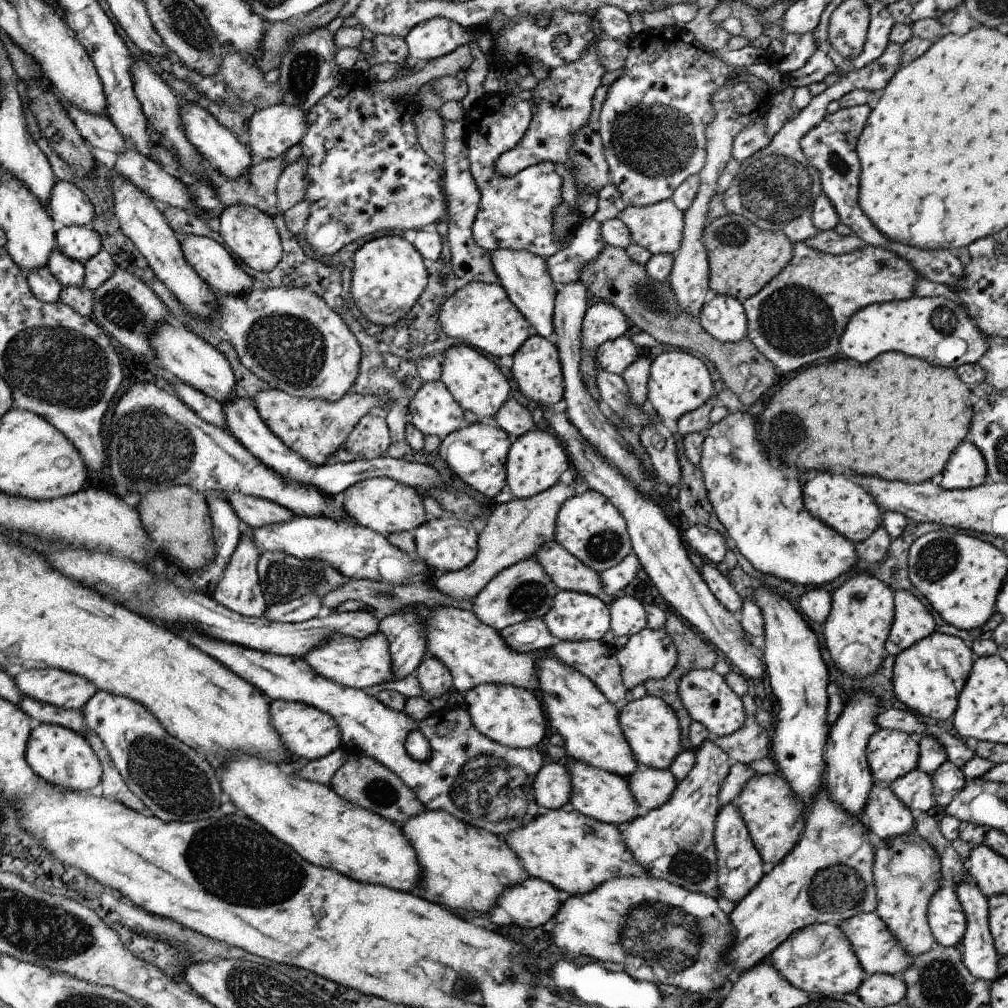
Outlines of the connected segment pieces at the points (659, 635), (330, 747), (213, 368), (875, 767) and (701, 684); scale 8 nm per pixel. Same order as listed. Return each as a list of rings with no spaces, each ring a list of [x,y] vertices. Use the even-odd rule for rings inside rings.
[[[642,629],[617,651],[627,690],[650,679],[663,679],[677,664],[677,649],[665,630]]]
[[[273,700],[270,708],[271,722],[283,738],[285,747],[292,756],[300,756],[306,761],[318,760],[342,746],[342,734],[335,718],[326,711],[306,703]]]
[[[160,322],[156,326],[156,332],[150,336],[150,348],[154,350],[158,362],[164,366],[164,369],[176,376],[182,384],[200,390],[221,404],[237,395],[236,378],[230,362],[214,346],[189,329],[176,328],[168,322]]]
[[[879,729],[866,746],[873,780],[888,784],[917,769],[918,756],[918,737],[898,730]]]
[[[713,669],[690,670],[680,682],[678,682],[678,694],[692,721],[704,724],[708,733],[713,737],[730,736],[732,732],[740,730],[746,722],[748,713],[741,697],[737,696],[726,684],[724,677]]]

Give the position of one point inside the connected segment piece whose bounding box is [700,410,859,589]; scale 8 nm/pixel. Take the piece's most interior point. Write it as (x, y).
(763, 513)

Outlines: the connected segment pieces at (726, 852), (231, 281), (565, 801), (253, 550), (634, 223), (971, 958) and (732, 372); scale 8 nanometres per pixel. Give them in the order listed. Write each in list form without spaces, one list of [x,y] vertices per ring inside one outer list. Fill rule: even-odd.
[[[734,801],[719,810],[715,824],[716,886],[720,896],[727,898],[730,902],[739,903],[765,876],[763,861],[752,844],[752,838],[742,820],[742,814],[738,812]]]
[[[178,236],[186,262],[210,286],[222,294],[250,292],[254,280],[225,246],[206,236]]]
[[[559,763],[543,766],[534,778],[535,801],[543,810],[569,807],[571,772]]]
[[[243,525],[240,544],[234,549],[229,564],[225,566],[224,576],[211,594],[213,600],[246,617],[262,618],[265,610],[268,609],[268,601],[262,588],[258,562],[260,562],[260,552],[255,545],[253,528]]]
[[[671,199],[648,206],[630,206],[622,210],[620,219],[628,226],[632,243],[646,248],[651,255],[673,254],[683,239],[684,213]]]
[[[968,871],[964,874],[962,882],[954,888],[956,896],[967,916],[967,929],[960,942],[962,946],[962,962],[976,978],[992,982],[997,977],[997,964],[1000,956],[989,929],[989,902],[987,901],[987,896],[980,892],[980,888],[974,884]]]
[[[604,246],[598,258],[594,262],[588,262],[580,270],[578,281],[585,284],[590,294],[594,294],[596,298],[602,298],[616,306],[630,321],[633,330],[648,333],[662,344],[691,350],[697,356],[710,361],[724,384],[738,396],[744,409],[752,406],[778,379],[778,370],[747,336],[738,339],[737,343],[731,343],[719,341],[708,334],[699,317],[693,317],[688,311],[681,309],[670,288],[670,282],[652,280],[646,274],[645,266],[636,264],[624,248]]]

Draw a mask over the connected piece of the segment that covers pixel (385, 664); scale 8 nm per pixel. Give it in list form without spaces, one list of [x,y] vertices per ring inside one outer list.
[[[380,631],[364,640],[332,635],[303,659],[306,659],[315,673],[345,687],[364,689],[366,686],[378,686],[382,682],[396,681],[389,642]]]

